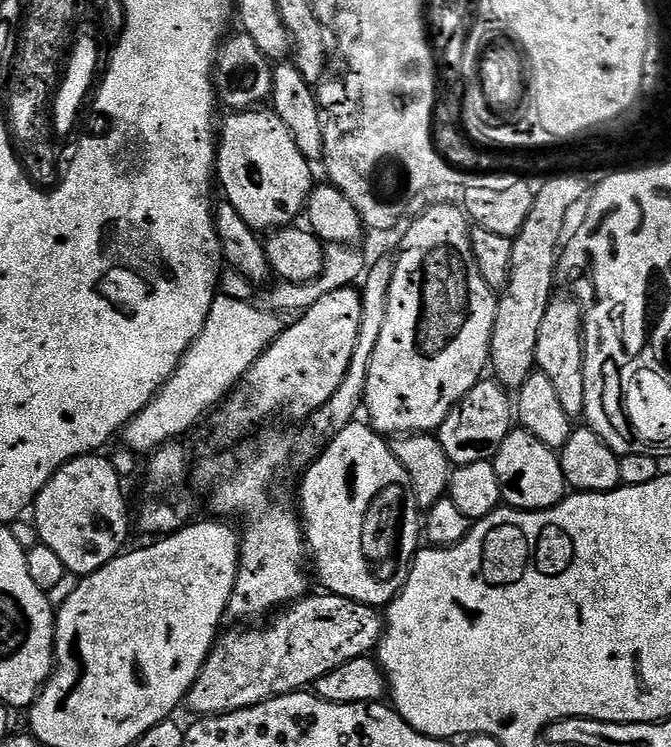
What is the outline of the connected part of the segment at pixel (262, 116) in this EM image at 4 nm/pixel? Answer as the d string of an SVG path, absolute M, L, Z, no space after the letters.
M249 110L247 112L232 112L228 117L223 117L222 123L218 128L218 147L216 149L216 176L218 177L218 184L224 187L227 203L234 206L234 210L238 210L238 214L242 214L242 218L246 218L246 222L251 228L256 229L257 233L264 234L269 230L278 228L286 228L297 223L296 220L301 219L302 213L305 211L308 196L312 193L314 181L312 181L313 165L302 154L302 150L298 150L298 146L294 142L294 138L290 134L290 130L286 126L286 122L282 122L282 118L278 118L278 114L271 110Z

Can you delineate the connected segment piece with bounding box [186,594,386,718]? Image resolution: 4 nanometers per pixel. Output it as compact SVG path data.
M331 594L312 595L305 595L277 611L265 628L232 628L229 632L221 631L216 643L212 645L212 653L206 658L194 686L188 692L186 708L196 712L192 714L200 718L221 716L227 712L249 708L276 696L307 689L315 685L322 674L330 674L330 670L338 670L338 666L379 649L386 620L381 613L380 616L376 613L379 611L373 605Z

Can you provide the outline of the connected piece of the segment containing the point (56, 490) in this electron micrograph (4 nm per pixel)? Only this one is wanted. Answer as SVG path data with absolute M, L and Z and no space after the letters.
M89 454L67 460L52 475L47 486L36 495L34 523L40 535L40 543L50 546L50 550L54 550L58 558L62 558L71 575L81 578L88 576L125 551L127 544L124 543L128 540L130 512L128 516L128 504L124 501L124 488L120 484L123 484L122 477L114 470L112 461L107 455Z

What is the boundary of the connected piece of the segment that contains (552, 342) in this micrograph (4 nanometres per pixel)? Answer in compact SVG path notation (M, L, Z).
M571 294L553 295L548 301L546 314L542 314L542 326L538 326L538 346L536 347L536 368L554 385L558 398L562 401L562 410L573 418L583 417L586 406L586 374L584 373L584 314L580 303Z

